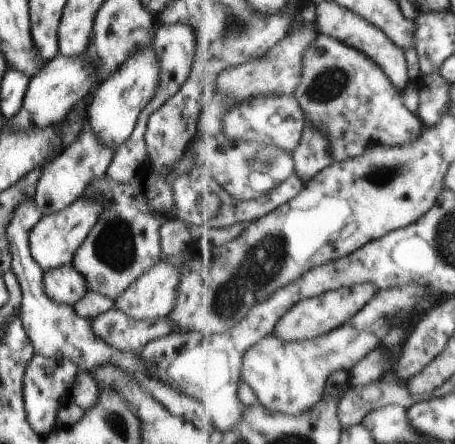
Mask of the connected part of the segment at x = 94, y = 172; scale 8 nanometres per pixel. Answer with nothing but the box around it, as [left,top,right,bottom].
[32,125,112,216]

